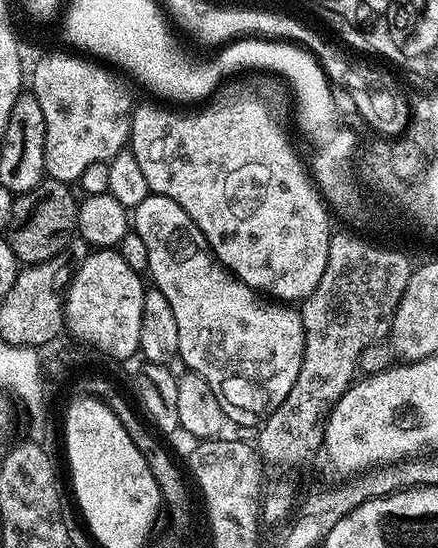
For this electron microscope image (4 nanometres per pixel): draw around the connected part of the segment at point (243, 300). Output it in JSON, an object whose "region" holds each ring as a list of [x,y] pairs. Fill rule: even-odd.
{"region":[[[152,193],[143,197],[141,204],[132,208],[131,227],[135,235],[137,231],[142,245],[145,246],[145,259],[149,262],[149,275],[153,278],[152,286],[161,291],[163,297],[167,297],[167,301],[171,301],[171,310],[175,313],[175,325],[179,328],[177,353],[182,355],[188,370],[203,377],[203,381],[207,381],[207,385],[211,385],[211,389],[216,393],[222,408],[228,409],[230,412],[232,412],[231,410],[242,411],[243,414],[257,419],[256,421],[264,421],[271,413],[275,413],[275,409],[279,409],[279,405],[283,405],[283,397],[287,397],[287,393],[291,393],[291,385],[295,385],[295,377],[299,377],[299,365],[303,361],[305,334],[303,333],[300,310],[296,306],[286,305],[281,301],[270,301],[254,291],[253,288],[248,287],[241,279],[236,279],[209,250],[209,242],[203,237],[199,225],[195,225],[195,221],[191,221],[191,217],[187,217],[187,213],[183,213],[183,209],[179,209],[179,205],[175,205],[175,201],[171,201],[171,197]]]}

